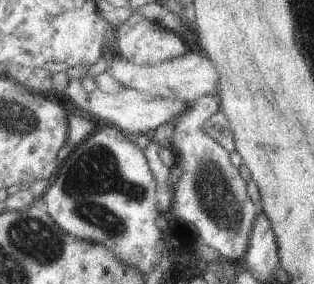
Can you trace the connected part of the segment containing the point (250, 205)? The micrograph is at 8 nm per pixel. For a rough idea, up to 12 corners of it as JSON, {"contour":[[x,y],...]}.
{"contour":[[203,96],[173,121],[170,214],[220,260],[247,252],[255,203],[230,152],[203,130]]}

